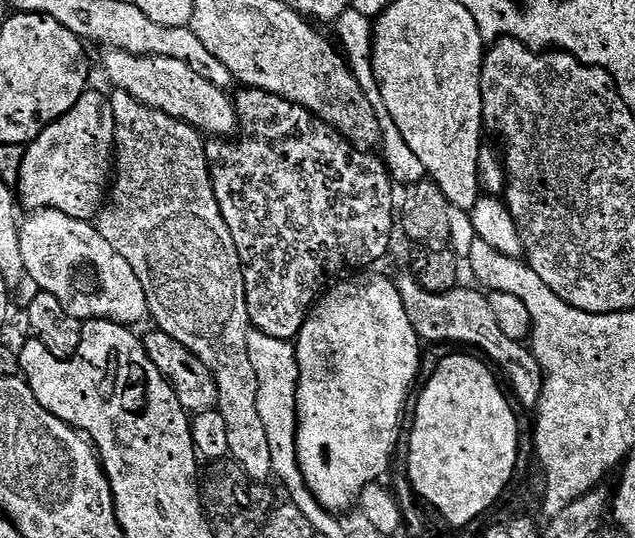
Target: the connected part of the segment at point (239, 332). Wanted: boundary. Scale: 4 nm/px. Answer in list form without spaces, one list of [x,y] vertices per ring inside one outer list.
[[[115,90],[113,94],[109,101],[114,118],[116,178],[112,183],[112,201],[98,212],[97,229],[135,270],[147,294],[149,318],[158,322],[157,330],[180,341],[214,374],[219,393],[216,410],[224,417],[224,425],[228,425],[229,458],[241,465],[248,478],[266,481],[274,475],[272,445],[260,417],[256,359],[248,353],[246,339],[252,328],[246,282],[236,241],[232,241],[232,233],[216,201],[206,156],[207,140],[192,125],[152,109],[128,93]]]

